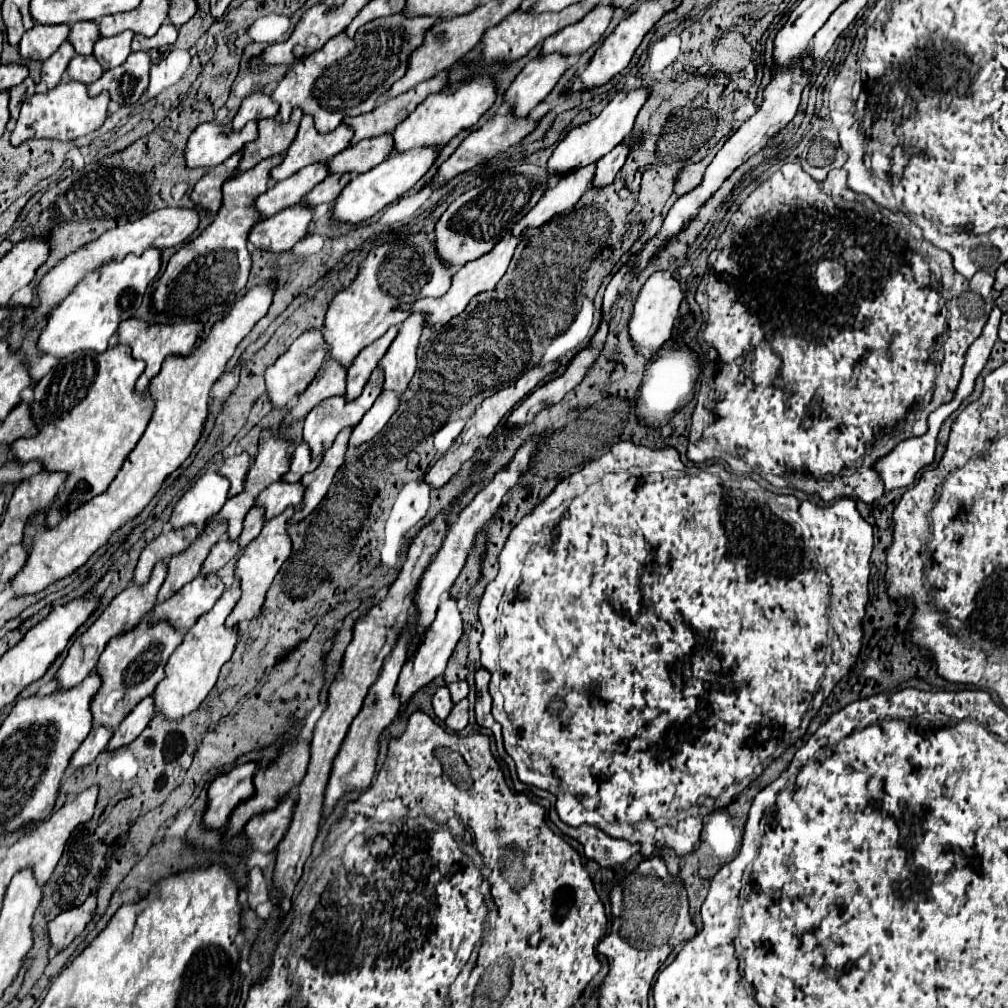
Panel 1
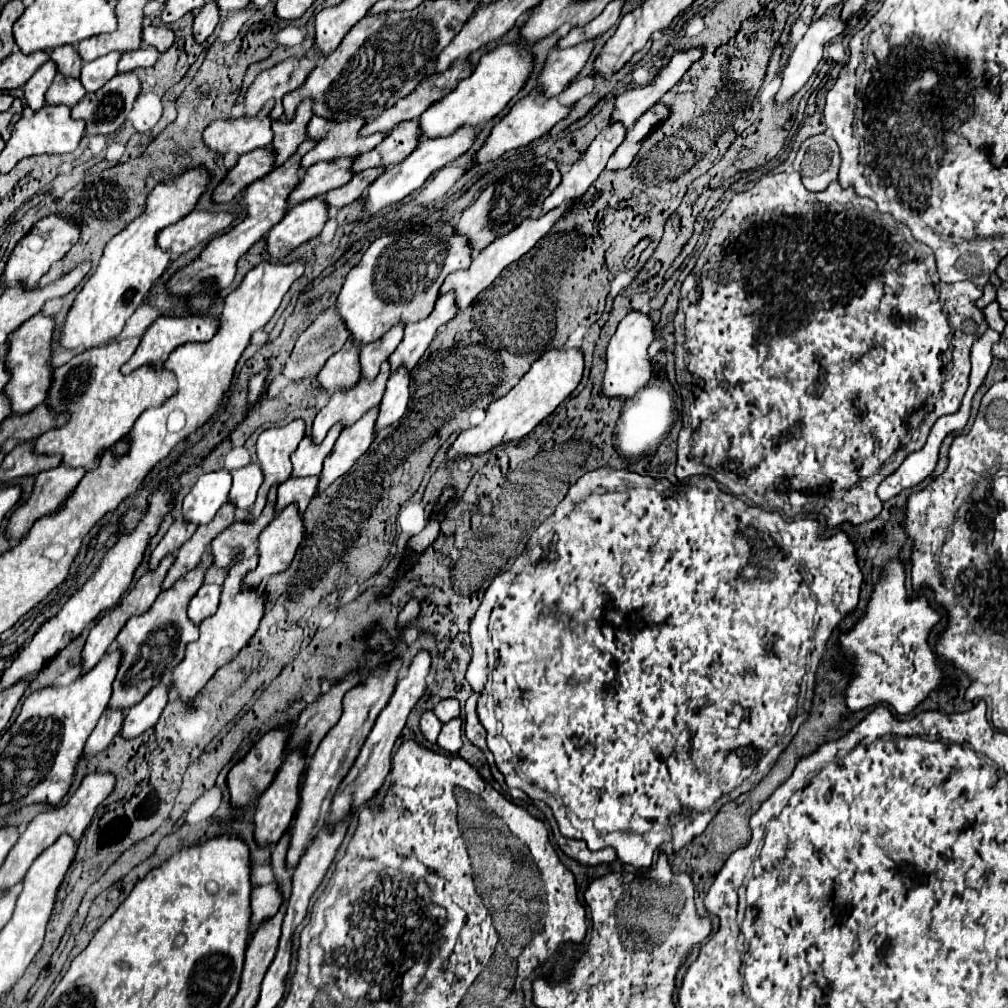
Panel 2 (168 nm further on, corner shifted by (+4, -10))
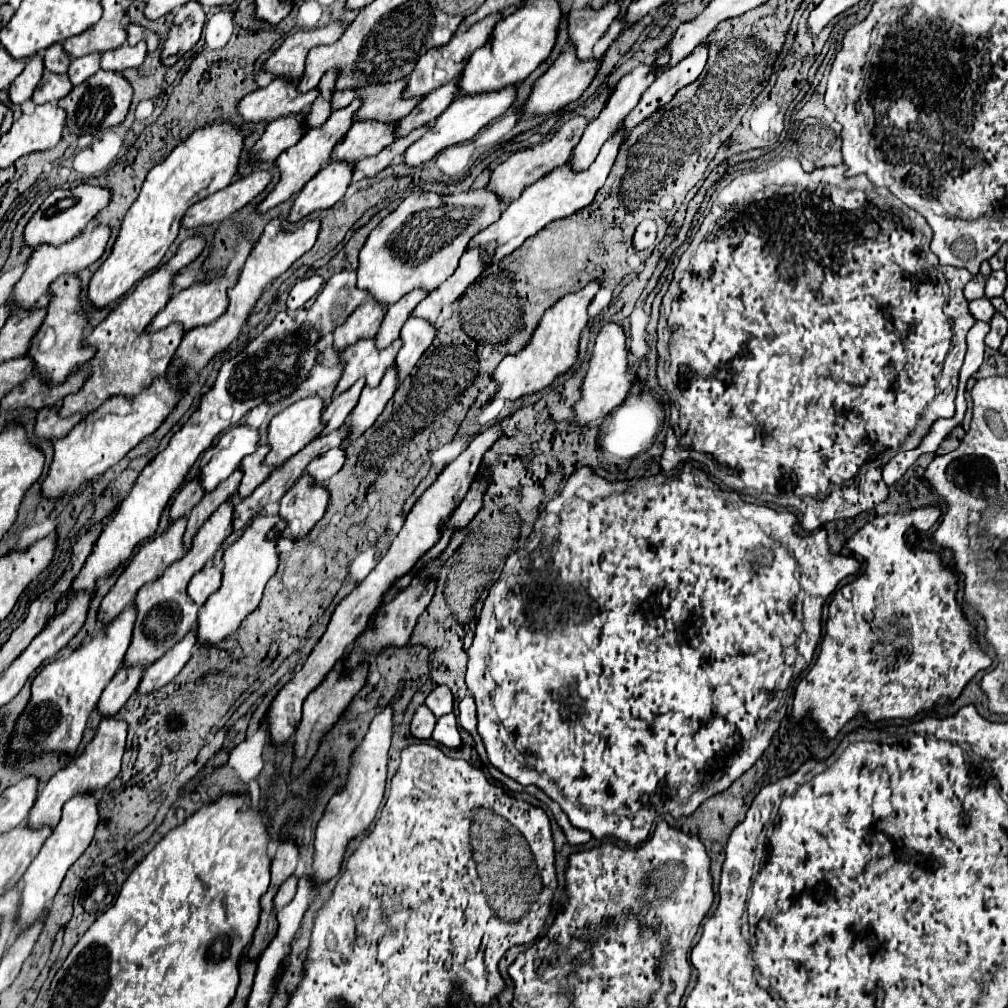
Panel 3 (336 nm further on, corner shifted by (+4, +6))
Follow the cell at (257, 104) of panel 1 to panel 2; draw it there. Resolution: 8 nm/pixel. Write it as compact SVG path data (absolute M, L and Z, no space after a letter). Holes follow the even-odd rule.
M286 58L280 64L260 72L256 76L256 80L252 82L252 86L246 92L246 116L256 116L262 106L272 98L276 100L274 110L270 112L272 120L278 120L284 110L282 110L282 98L300 88L304 84L304 80L308 78L310 70L302 70L300 68L300 60L298 58Z

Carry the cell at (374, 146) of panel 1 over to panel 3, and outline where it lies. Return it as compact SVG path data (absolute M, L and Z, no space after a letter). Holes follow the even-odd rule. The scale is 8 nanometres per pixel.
M452 80L452 84L444 84L438 90L426 94L420 104L408 114L404 116L404 120L398 122L396 126L396 136L408 136L412 130L428 126L432 120L436 120L436 116L440 116L440 112L444 112L444 108L448 108L448 104L454 100L456 94L456 80Z

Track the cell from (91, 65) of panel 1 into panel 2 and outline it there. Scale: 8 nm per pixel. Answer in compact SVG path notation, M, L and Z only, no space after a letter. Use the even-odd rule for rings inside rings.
M58 74L46 92L46 104L66 104L72 108L82 100L84 94L86 90L80 86L78 78L66 78Z

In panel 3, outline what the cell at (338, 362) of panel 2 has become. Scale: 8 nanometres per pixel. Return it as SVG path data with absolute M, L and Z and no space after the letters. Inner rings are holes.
M372 298L362 302L348 316L348 320L334 330L334 350L342 352L348 346L356 344L358 340L374 338L382 318L384 318L384 308L376 308L376 304L372 304Z

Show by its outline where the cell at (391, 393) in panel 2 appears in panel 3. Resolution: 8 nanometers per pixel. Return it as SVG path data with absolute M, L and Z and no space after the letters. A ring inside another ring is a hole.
M408 318L400 338L402 338L402 348L396 356L396 370L398 370L398 382L402 382L412 368L416 366L418 358L424 354L424 350L432 344L436 336L436 326L422 318Z

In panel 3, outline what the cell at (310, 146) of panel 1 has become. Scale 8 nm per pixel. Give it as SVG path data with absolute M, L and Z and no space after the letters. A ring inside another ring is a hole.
M404 80L396 84L372 84L368 88L360 88L360 92L334 92L332 94L332 110L348 106L354 98L360 98L360 108L354 114L354 122L378 120L378 122L398 122L418 100L402 100L400 92L404 88Z

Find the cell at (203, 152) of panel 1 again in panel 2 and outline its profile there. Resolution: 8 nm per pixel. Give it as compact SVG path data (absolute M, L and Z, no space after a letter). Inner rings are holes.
M272 104L264 106L260 110L260 116L242 116L242 118L226 118L216 120L204 130L204 142L210 150L226 154L246 154L256 148L270 146L272 142L272 118L268 116L268 110L272 110Z

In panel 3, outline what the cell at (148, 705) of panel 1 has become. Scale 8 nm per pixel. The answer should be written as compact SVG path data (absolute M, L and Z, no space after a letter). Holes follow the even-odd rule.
M192 630L180 644L176 644L176 648L172 648L172 652L168 652L166 656L156 660L156 664L152 664L144 670L140 686L136 692L140 696L144 696L148 692L162 688L164 684L172 682L176 678L176 674L184 668L184 664L190 660L194 644L196 644L196 634Z

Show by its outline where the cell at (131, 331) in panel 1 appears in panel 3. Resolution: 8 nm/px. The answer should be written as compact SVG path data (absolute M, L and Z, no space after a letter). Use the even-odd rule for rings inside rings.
M214 278L210 282L202 282L174 294L148 324L148 332L162 330L172 322L182 324L184 330L212 324L228 308L226 292L230 288L230 282L230 278Z

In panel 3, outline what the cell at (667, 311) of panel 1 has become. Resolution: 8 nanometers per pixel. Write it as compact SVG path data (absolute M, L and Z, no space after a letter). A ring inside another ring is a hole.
M618 322L604 324L596 336L594 352L590 358L590 368L588 368L584 384L582 384L582 400L576 404L576 422L580 426L600 422L608 412L612 412L618 404L624 402L632 384L634 382L632 382L632 374L630 374L630 366L628 366L626 330Z

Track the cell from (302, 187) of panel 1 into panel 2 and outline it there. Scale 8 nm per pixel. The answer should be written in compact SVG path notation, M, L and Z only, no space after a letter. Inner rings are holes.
M340 158L330 162L318 162L312 168L308 168L298 188L290 194L290 204L294 206L308 198L324 196L326 192L348 184L348 180L354 176L354 160L356 158Z

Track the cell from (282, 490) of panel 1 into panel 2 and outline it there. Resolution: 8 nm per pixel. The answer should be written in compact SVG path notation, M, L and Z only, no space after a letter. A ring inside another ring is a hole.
M306 476L306 478L290 478L280 484L278 488L278 502L276 502L276 512L286 508L292 502L300 504L300 512L306 510L310 500L318 492L318 476Z

